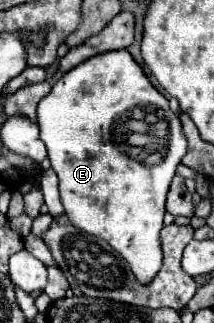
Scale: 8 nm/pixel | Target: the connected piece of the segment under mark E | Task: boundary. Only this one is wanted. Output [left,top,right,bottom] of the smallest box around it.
[38,50,186,284]

